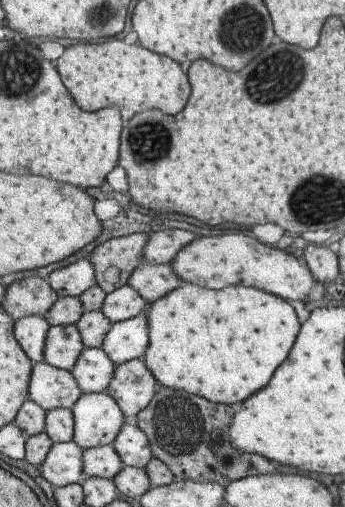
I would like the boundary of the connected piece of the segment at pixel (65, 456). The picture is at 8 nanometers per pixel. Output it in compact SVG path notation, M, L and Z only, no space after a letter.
M74 440L53 443L46 459L39 466L40 473L55 488L70 483L80 484L84 480L82 455L85 455L85 449Z

